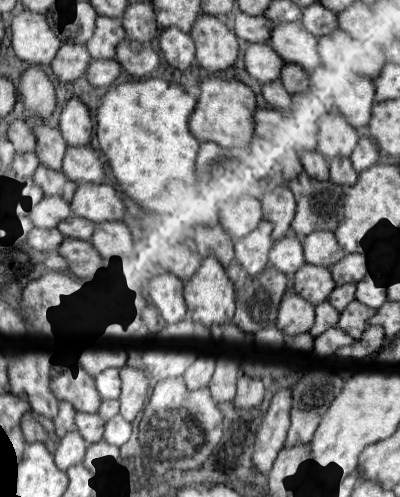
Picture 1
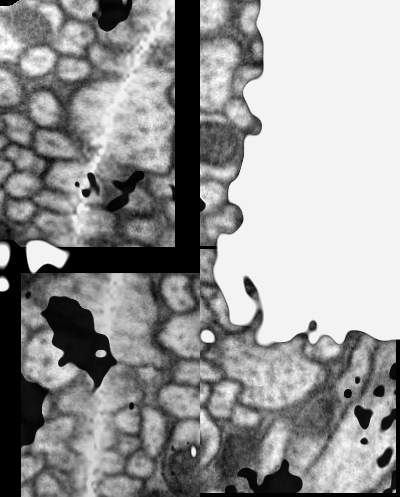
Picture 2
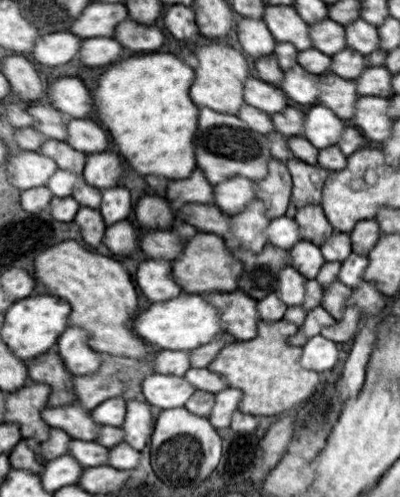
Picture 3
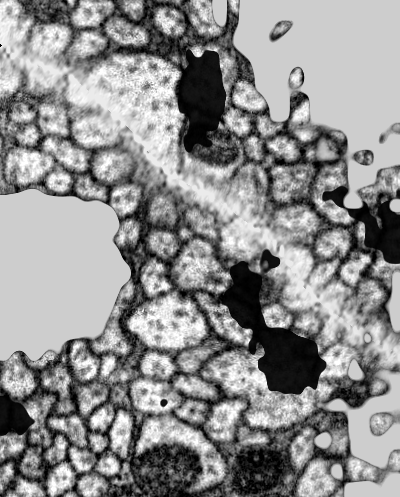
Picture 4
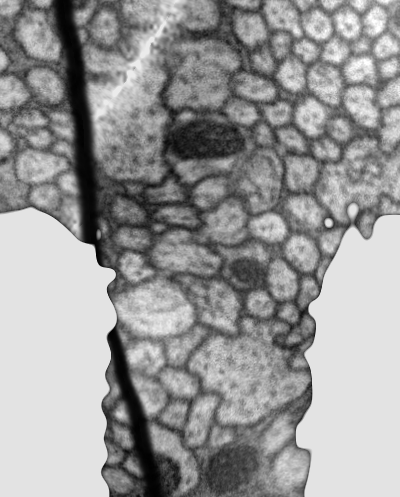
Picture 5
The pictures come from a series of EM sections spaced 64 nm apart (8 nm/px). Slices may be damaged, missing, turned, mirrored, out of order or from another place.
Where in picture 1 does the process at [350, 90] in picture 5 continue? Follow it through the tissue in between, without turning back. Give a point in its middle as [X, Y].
[390, 125]

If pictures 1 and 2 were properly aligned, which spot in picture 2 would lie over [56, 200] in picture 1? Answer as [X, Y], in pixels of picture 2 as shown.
[31, 173]

